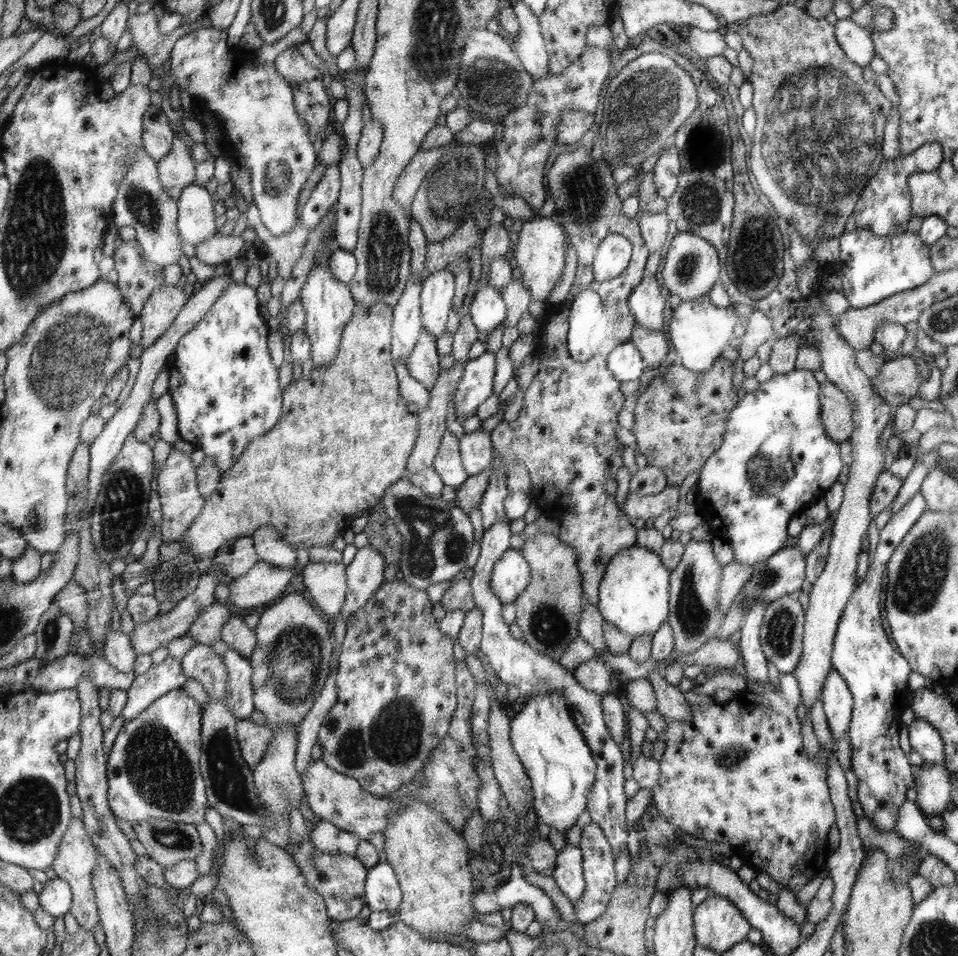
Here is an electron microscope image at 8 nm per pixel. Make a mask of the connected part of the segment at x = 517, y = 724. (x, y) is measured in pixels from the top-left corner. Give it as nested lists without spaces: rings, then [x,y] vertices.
[[[561,690],[528,696],[524,708],[511,718],[510,743],[529,779],[535,816],[551,828],[568,831],[587,809],[598,763]]]

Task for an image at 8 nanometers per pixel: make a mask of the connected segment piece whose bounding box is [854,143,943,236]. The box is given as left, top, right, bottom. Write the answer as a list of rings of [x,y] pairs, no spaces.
[[[928,143],[910,155],[898,155],[895,159],[884,159],[882,166],[864,187],[854,218],[858,227],[869,228],[878,236],[894,236],[907,231],[908,222],[914,215],[911,209],[911,193],[908,180],[915,172],[930,172],[942,162],[942,147],[938,143]]]

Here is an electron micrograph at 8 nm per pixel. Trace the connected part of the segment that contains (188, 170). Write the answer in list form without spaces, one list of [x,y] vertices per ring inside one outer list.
[[[174,136],[171,151],[157,161],[158,178],[164,190],[178,199],[184,188],[194,182],[194,162],[183,140]]]

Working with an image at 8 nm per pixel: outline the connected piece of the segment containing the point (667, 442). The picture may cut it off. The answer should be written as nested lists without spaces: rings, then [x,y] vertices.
[[[722,356],[706,372],[694,372],[679,365],[672,366],[663,376],[654,377],[638,398],[634,409],[635,425],[632,431],[636,436],[638,450],[646,457],[648,465],[657,467],[666,476],[668,485],[680,485],[688,474],[702,469],[702,466],[723,446],[727,419],[741,399],[732,390],[734,386],[732,376],[734,376],[733,360]]]

